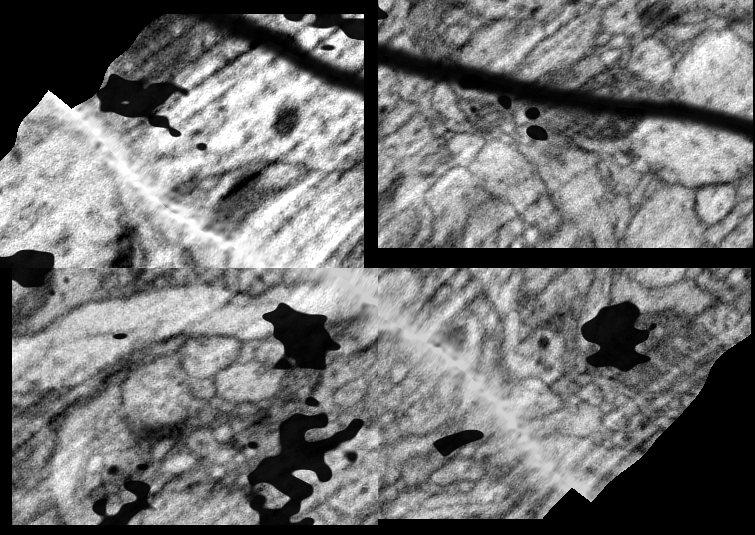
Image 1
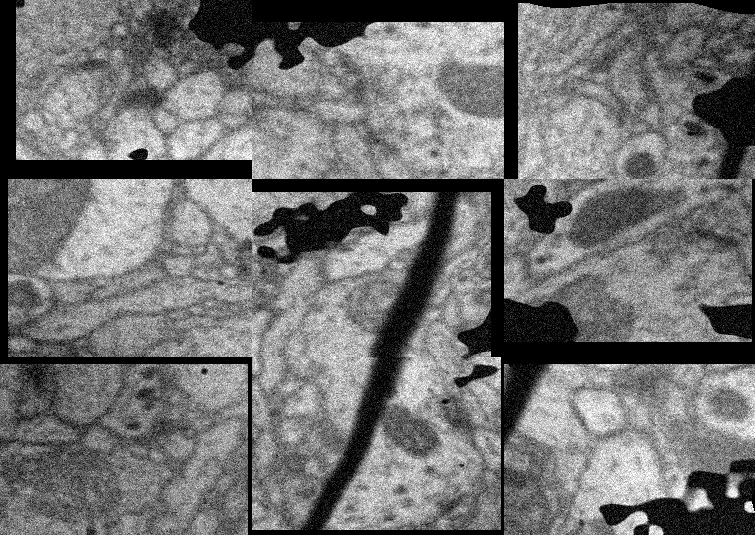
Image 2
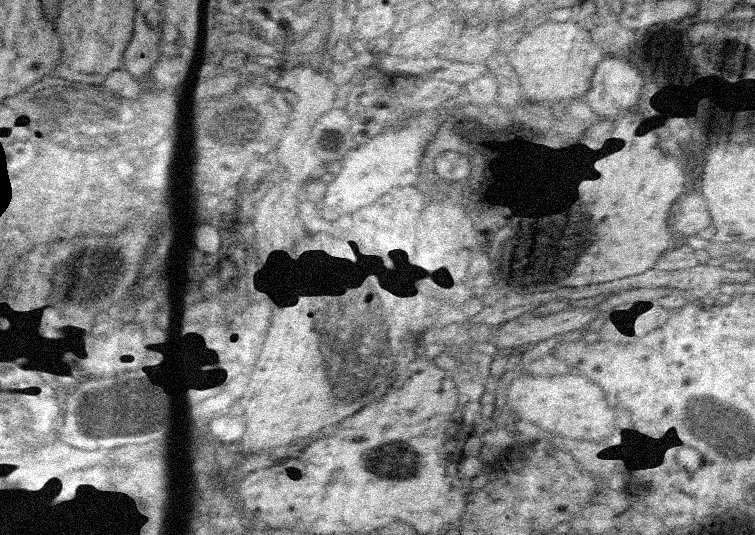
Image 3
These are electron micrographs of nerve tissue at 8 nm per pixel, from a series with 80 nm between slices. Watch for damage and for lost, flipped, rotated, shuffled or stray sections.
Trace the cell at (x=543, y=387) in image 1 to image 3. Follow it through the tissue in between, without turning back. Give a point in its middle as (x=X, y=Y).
(x=375, y=20)

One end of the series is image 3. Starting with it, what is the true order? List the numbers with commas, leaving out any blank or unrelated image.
3, 2, 1

